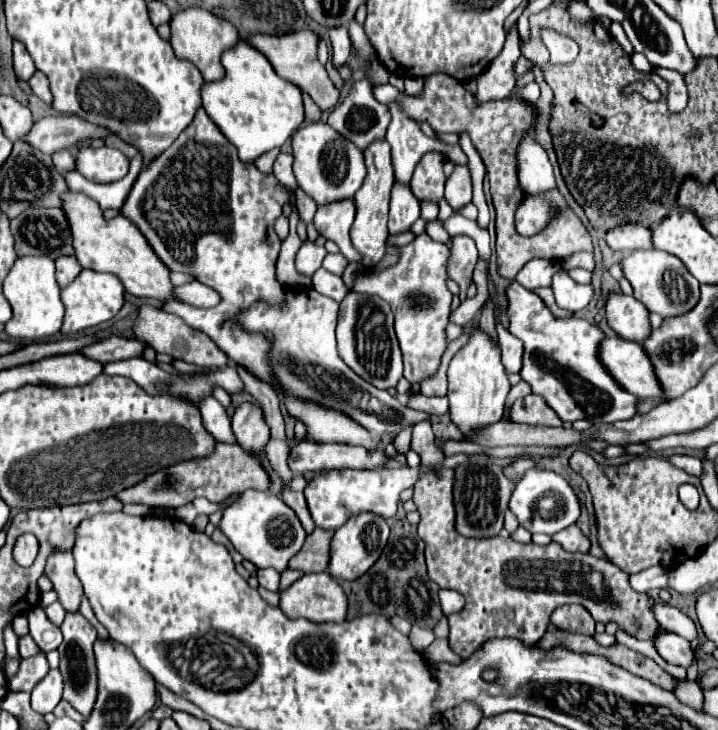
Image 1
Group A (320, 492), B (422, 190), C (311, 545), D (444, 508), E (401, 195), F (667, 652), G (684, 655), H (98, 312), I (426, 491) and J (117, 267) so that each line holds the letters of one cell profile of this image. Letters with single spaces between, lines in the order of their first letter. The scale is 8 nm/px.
A
B
C
D I
E
F G
H
J

